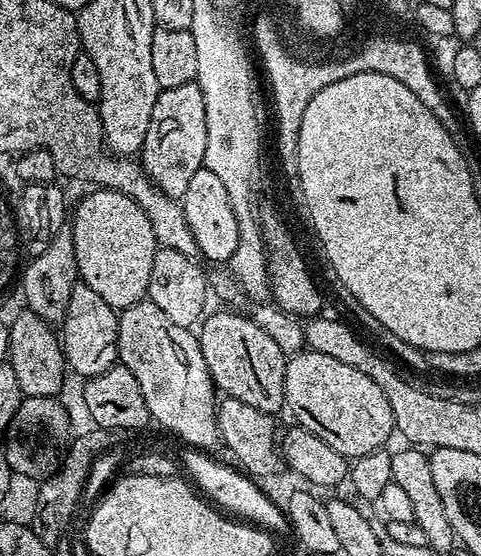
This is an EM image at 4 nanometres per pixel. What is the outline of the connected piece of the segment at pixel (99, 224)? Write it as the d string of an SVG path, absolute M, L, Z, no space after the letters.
M103 189L89 190L89 195L76 207L76 216L71 216L70 226L74 237L74 249L78 257L79 278L106 305L123 309L134 305L139 299L145 298L150 285L150 269L154 265L154 253L158 246L154 237L154 229L150 229L150 217L130 197L126 197L117 191L105 191Z

